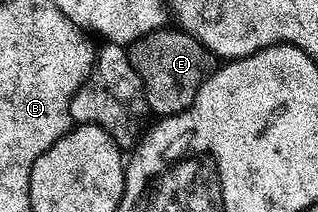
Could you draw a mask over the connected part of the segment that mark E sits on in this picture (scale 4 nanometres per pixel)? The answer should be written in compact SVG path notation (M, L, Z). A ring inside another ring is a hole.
M170 25L160 27L157 31L145 35L144 38L137 39L132 44L132 51L134 51L132 66L135 73L142 79L142 86L146 89L147 106L151 112L155 111L155 116L158 117L178 115L188 110L196 101L197 91L202 83L209 78L216 67L216 57L205 45L196 41L196 37L192 37L187 31L175 29Z

